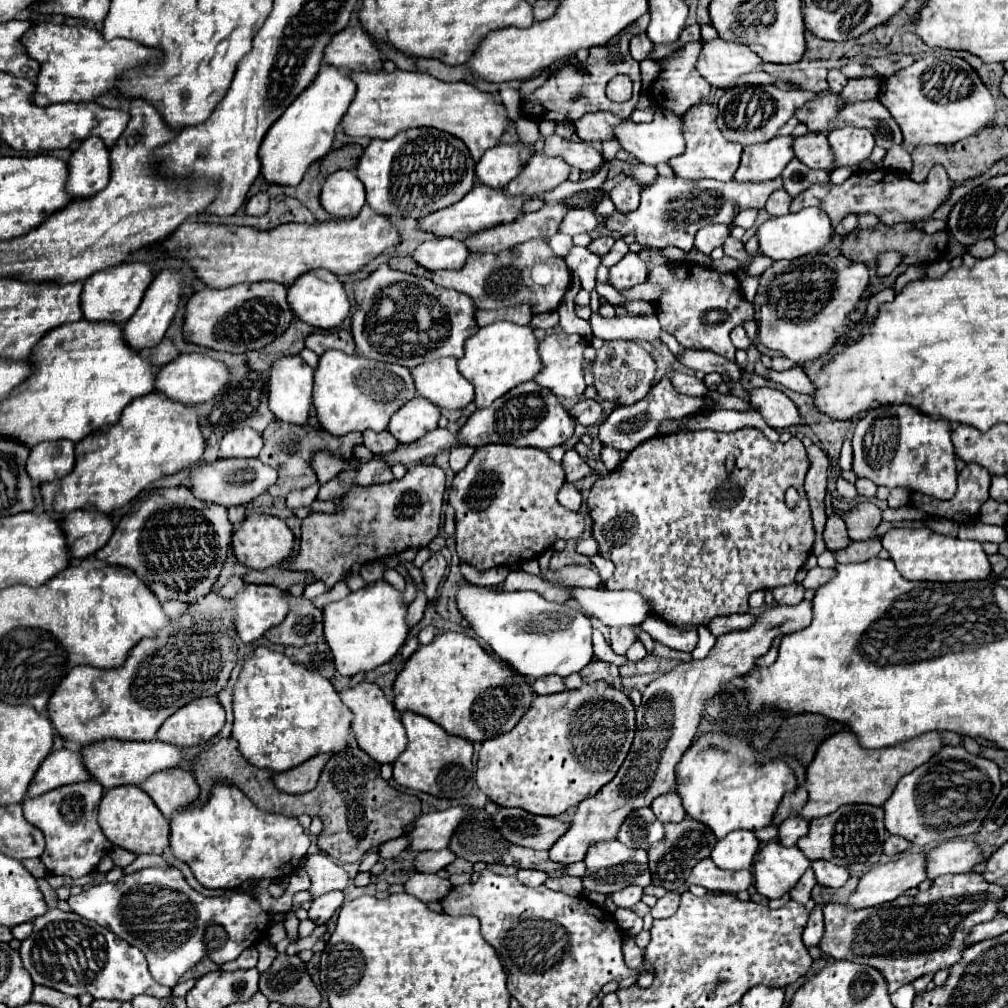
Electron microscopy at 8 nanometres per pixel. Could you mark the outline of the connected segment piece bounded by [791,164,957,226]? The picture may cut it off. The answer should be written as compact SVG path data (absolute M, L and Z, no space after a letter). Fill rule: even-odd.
M935 164L925 182L915 182L907 174L899 174L899 172L883 170L883 168L871 170L871 172L855 172L851 178L847 178L839 186L831 184L831 182L825 186L811 186L809 190L805 190L805 194L799 194L797 198L793 198L791 212L797 212L805 206L817 206L829 214L833 226L837 226L841 222L841 218L849 212L853 212L853 214L869 212L869 214L877 216L881 220L881 224L885 224L885 226L893 226L899 222L915 224L915 222L929 220L931 214L951 196L951 190L955 186L957 184L949 178L943 164Z

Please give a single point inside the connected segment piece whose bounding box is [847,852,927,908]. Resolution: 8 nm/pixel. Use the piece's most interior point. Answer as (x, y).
(883, 883)

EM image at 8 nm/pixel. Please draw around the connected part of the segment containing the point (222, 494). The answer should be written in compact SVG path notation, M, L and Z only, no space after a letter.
M231 458L217 460L213 464L197 466L191 470L191 488L197 498L205 502L215 502L221 506L245 506L253 498L267 492L277 482L277 470L263 464L259 458Z

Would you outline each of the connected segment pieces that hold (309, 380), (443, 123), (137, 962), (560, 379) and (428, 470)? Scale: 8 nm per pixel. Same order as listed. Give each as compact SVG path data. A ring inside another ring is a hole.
M301 356L281 358L273 364L269 378L269 408L277 420L295 426L309 426L309 410L313 406L313 376L315 370L307 366Z
M351 72L357 84L355 100L343 116L343 132L349 136L391 138L409 128L439 128L465 142L477 162L485 150L497 146L509 128L509 116L491 92L481 92L469 82L443 82L421 72Z
M47 910L33 920L33 934L21 942L21 960L35 984L55 988L69 996L91 994L105 1000L133 1000L139 994L165 998L169 988L159 986L149 970L145 954L129 942L117 938L113 932L79 918L73 912Z
M551 334L547 336L541 346L539 354L543 360L543 372L535 378L537 384L553 390L557 396L565 398L579 398L585 392L585 378L583 378L583 352L589 342L579 334Z
M415 464L401 480L389 484L357 486L343 498L337 514L313 512L303 520L301 550L289 568L313 572L315 580L331 588L355 562L377 560L407 548L427 546L439 530L443 490L445 472L435 464Z

